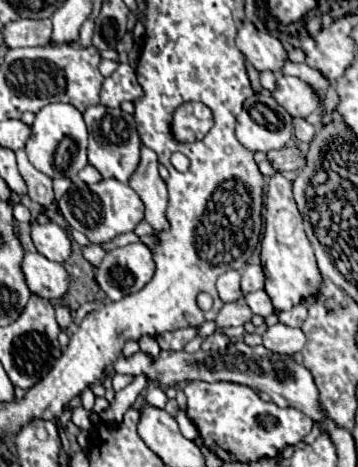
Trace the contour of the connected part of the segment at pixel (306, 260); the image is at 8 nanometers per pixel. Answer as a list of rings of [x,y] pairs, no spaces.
[[[281,173],[271,175],[265,199],[265,233],[261,239],[261,265],[265,273],[265,291],[277,311],[291,309],[301,299],[315,297],[321,289],[321,273],[313,255],[313,247],[303,231],[303,217],[291,195],[291,181]]]

